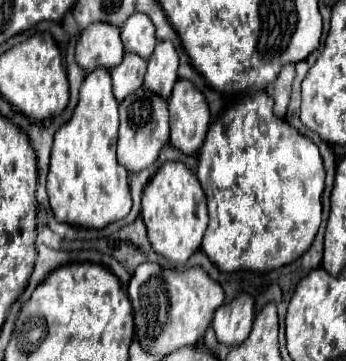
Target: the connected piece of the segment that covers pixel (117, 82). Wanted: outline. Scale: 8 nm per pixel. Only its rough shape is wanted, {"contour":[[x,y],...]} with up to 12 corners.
{"contour":[[124,53],[122,63],[110,71],[114,97],[142,87],[146,61]]}

